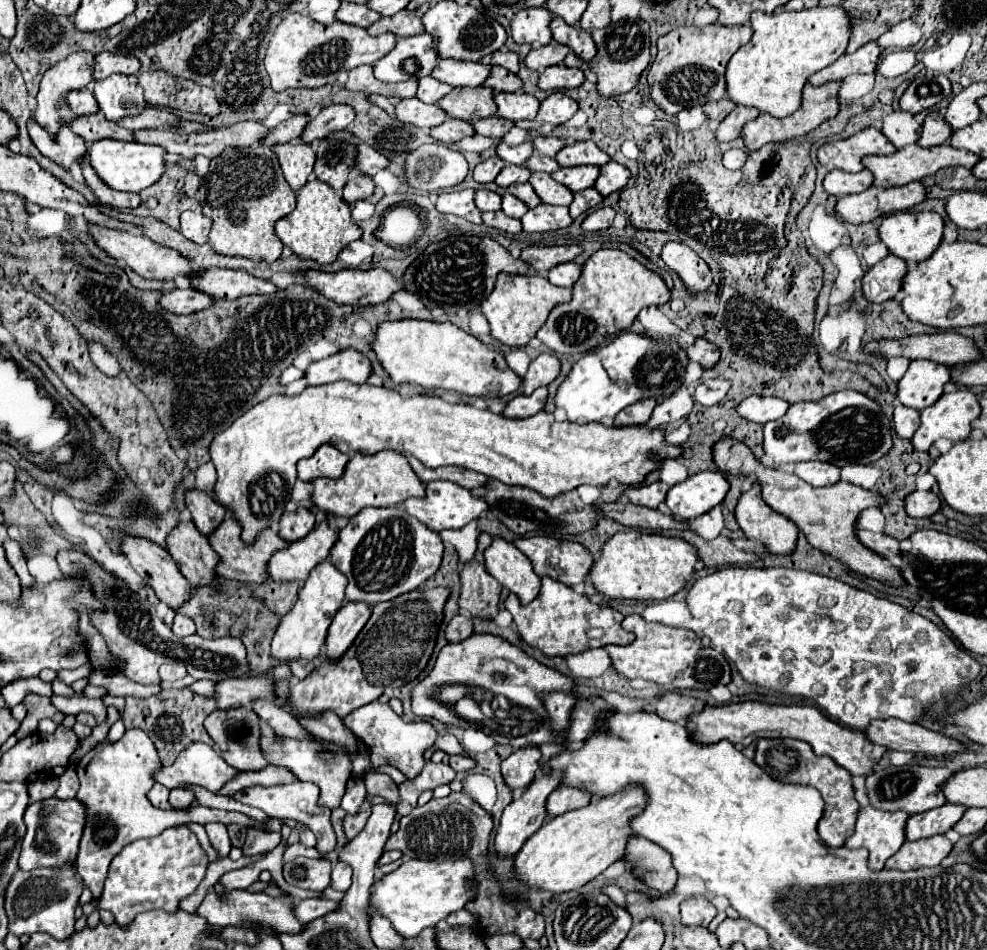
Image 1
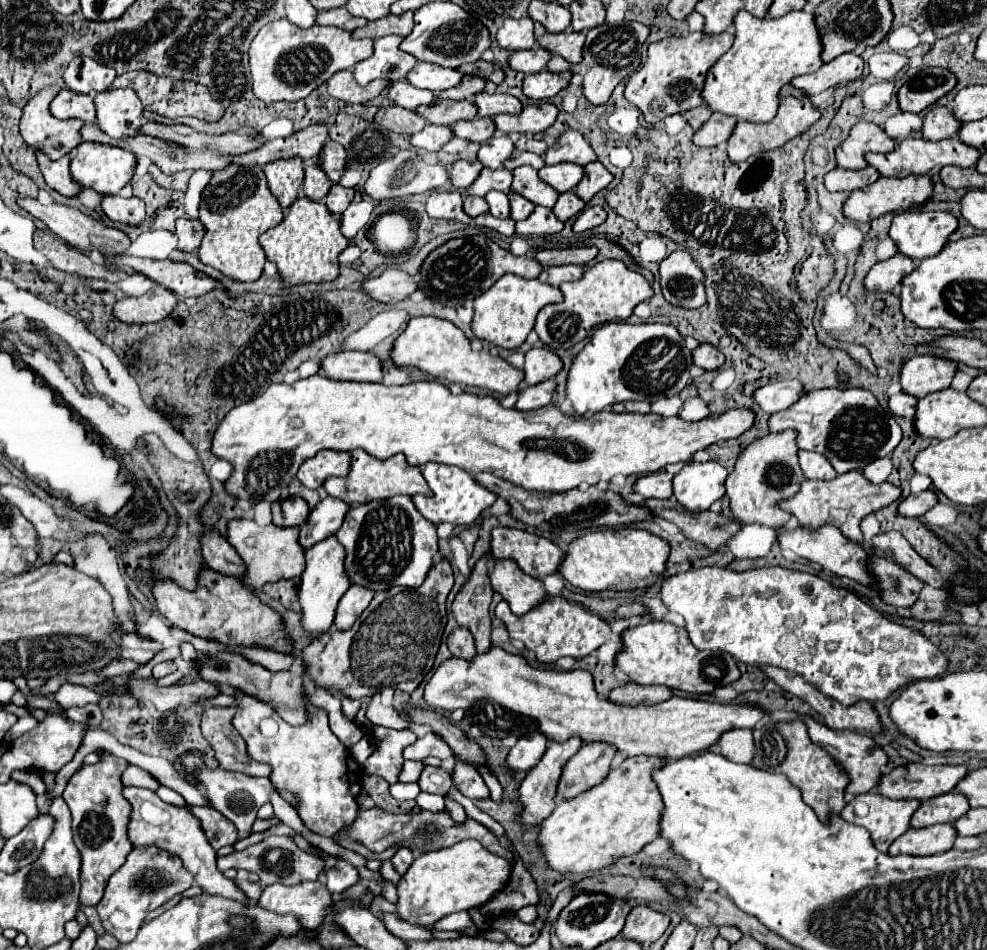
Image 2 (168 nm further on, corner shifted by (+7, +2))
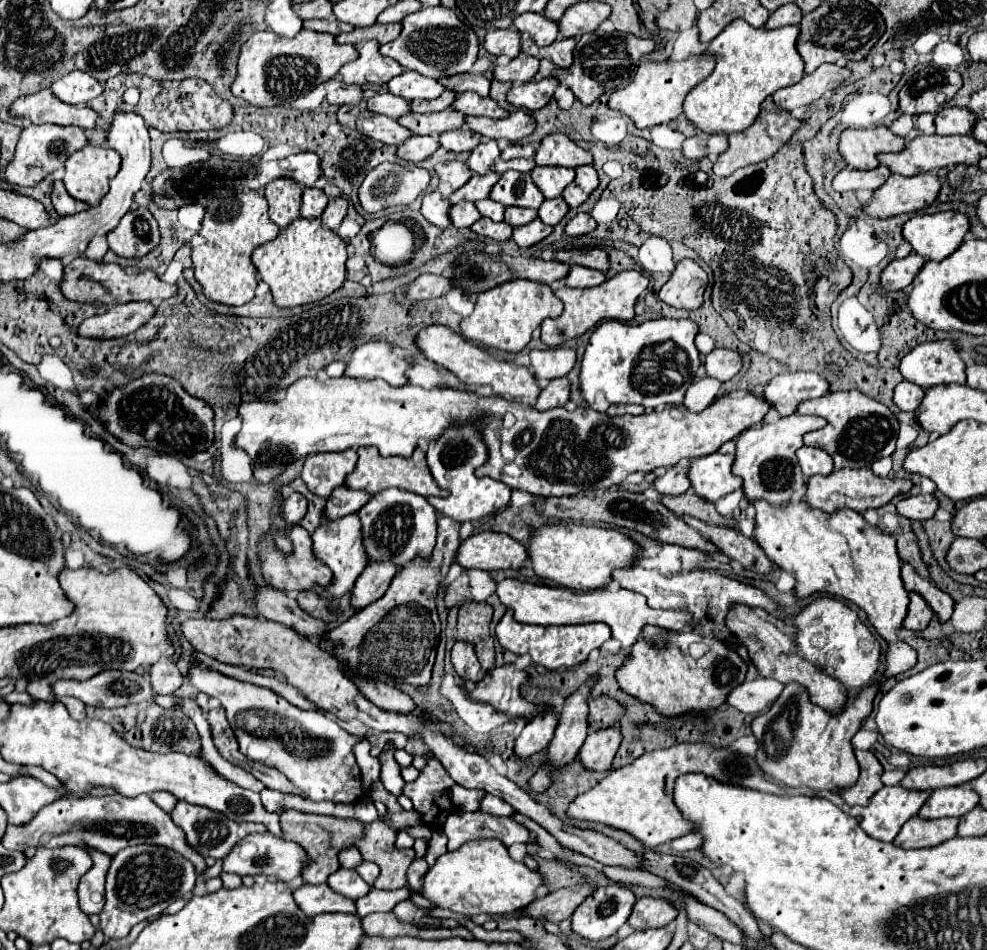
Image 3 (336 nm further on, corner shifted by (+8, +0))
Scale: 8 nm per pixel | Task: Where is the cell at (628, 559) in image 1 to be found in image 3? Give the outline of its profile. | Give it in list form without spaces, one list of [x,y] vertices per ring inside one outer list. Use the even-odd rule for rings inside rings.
[[[558,523],[538,529],[532,535],[528,551],[530,551],[532,567],[540,577],[550,579],[572,591],[596,591],[612,583],[614,569],[626,569],[636,565],[642,547],[634,543],[628,535],[620,533],[618,529]]]

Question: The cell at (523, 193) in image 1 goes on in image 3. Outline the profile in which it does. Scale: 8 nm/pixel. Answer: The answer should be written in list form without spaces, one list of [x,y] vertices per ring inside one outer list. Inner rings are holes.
[[[506,207],[506,213],[504,213],[504,221],[510,223],[512,227],[526,225],[536,217],[538,217],[538,213],[534,209],[524,209],[524,207]]]

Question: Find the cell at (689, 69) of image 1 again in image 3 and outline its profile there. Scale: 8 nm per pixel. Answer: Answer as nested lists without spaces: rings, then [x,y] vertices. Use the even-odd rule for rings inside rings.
[[[696,53],[682,61],[672,61],[672,59],[644,61],[644,63],[640,63],[632,83],[626,85],[624,89],[616,89],[610,95],[608,105],[612,109],[626,113],[636,123],[638,129],[652,129],[654,125],[670,123],[672,119],[678,119],[684,113],[684,107],[682,107],[684,97],[696,83],[700,83],[702,79],[706,79],[712,73],[714,65],[716,65],[716,57],[712,57],[708,53],[704,53],[704,55]]]

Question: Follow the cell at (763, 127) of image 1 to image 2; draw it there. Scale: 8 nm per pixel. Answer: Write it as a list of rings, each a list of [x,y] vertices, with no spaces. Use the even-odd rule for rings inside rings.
[[[785,85],[779,91],[779,111],[773,117],[773,121],[767,123],[749,123],[749,121],[739,121],[735,127],[735,133],[731,135],[731,139],[727,141],[727,161],[725,165],[731,163],[741,163],[745,159],[749,159],[751,155],[757,155],[761,151],[771,151],[777,147],[783,147],[787,141],[791,141],[793,137],[801,135],[803,131],[807,131],[817,119],[819,119],[819,111],[811,105],[811,99],[805,97],[799,89],[793,89],[791,85]]]

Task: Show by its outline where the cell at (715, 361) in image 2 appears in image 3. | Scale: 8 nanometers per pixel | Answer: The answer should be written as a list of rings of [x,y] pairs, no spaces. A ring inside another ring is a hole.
[[[712,349],[708,355],[704,355],[704,367],[708,377],[714,377],[724,383],[740,371],[742,359],[740,353],[732,349]]]

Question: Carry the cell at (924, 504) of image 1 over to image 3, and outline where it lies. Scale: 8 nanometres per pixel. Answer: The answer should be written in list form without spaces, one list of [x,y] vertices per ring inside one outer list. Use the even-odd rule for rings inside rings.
[[[914,495],[898,501],[898,513],[910,521],[926,521],[934,517],[938,509],[938,499],[934,495]]]

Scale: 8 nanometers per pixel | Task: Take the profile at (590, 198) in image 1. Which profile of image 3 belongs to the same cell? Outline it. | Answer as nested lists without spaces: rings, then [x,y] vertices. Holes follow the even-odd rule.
[[[562,197],[556,199],[546,199],[542,203],[542,207],[538,209],[538,217],[546,223],[546,225],[558,225],[562,221],[562,217],[568,213],[568,203]]]

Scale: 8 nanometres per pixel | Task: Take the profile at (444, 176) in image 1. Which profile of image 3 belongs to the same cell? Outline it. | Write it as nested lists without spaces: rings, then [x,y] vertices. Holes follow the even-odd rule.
[[[380,163],[360,185],[358,197],[366,213],[394,205],[410,205],[430,185],[430,171],[414,163]]]

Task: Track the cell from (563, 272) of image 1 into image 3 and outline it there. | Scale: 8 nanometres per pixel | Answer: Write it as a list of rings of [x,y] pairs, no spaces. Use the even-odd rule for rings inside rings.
[[[572,265],[568,275],[564,277],[564,285],[566,287],[594,287],[594,285],[600,285],[604,279],[606,279],[606,275],[602,271]]]

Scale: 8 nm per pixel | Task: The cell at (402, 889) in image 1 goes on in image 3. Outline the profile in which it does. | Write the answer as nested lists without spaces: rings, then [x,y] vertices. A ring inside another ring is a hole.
[[[484,839],[464,843],[460,849],[440,855],[422,877],[420,895],[434,907],[472,917],[480,913],[510,913],[526,907],[536,899],[538,885],[542,885],[540,873],[514,861],[500,841]]]

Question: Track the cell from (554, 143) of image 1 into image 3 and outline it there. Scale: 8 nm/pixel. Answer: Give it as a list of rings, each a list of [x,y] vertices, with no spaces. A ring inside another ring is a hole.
[[[510,143],[508,147],[502,149],[502,159],[514,159],[514,157],[534,157],[536,155],[536,147],[530,143]]]

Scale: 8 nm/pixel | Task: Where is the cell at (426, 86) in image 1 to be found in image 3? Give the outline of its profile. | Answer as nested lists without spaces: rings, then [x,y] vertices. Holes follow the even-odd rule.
[[[378,93],[372,99],[368,99],[368,109],[372,113],[380,113],[380,115],[388,115],[392,119],[400,119],[402,115],[410,113],[410,101],[392,93]]]

